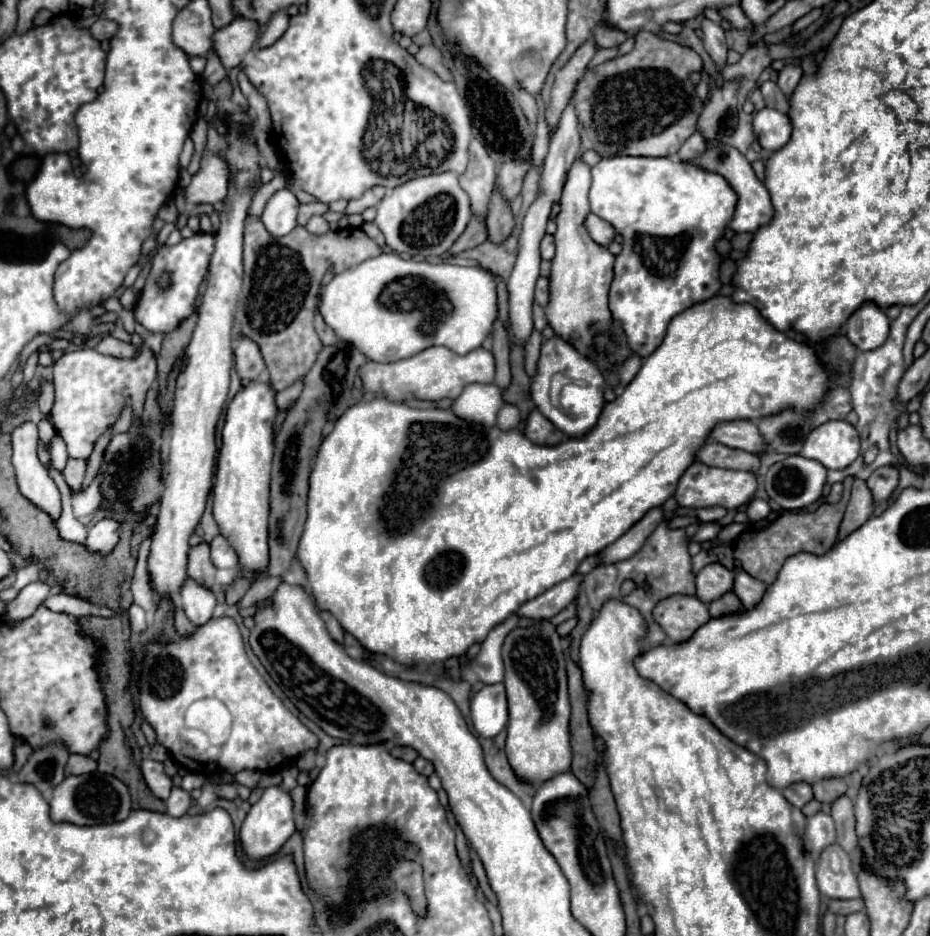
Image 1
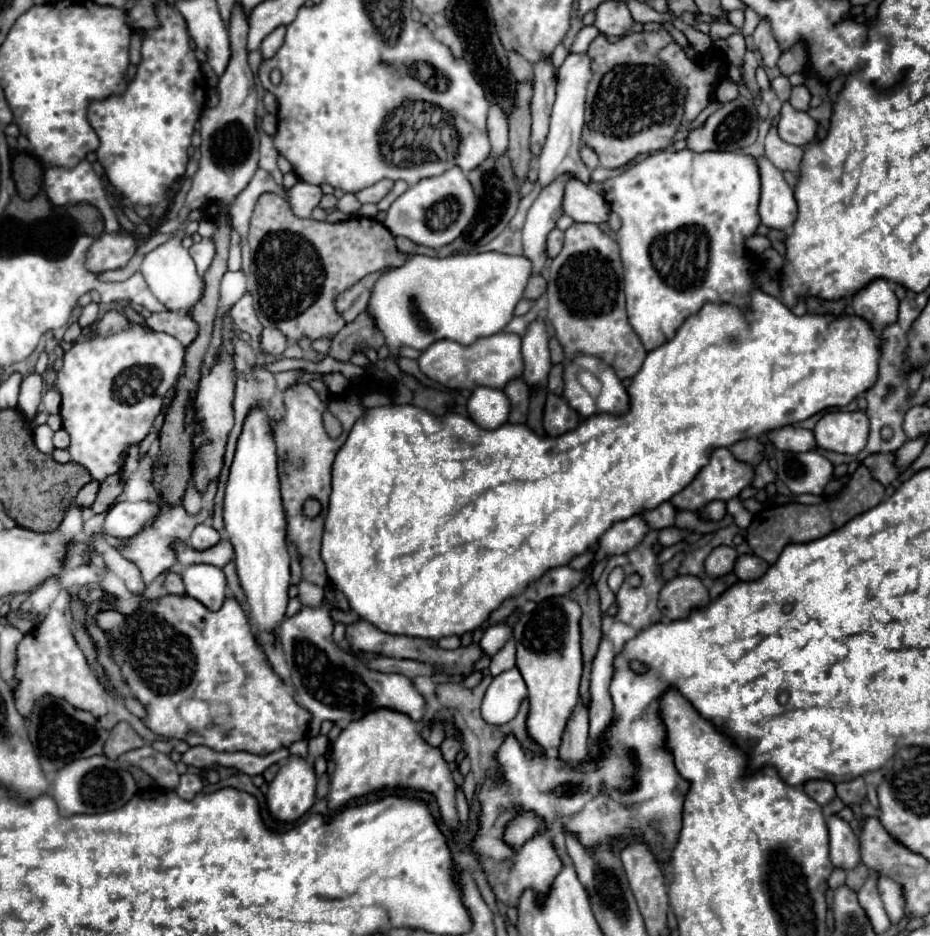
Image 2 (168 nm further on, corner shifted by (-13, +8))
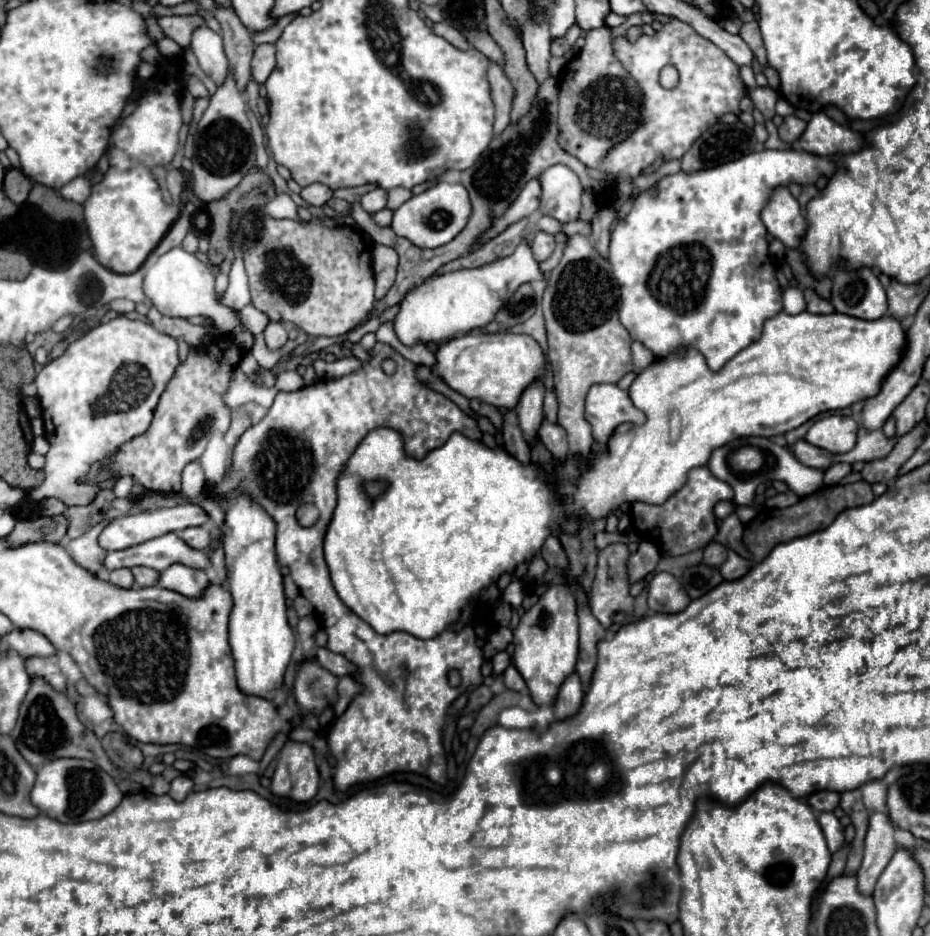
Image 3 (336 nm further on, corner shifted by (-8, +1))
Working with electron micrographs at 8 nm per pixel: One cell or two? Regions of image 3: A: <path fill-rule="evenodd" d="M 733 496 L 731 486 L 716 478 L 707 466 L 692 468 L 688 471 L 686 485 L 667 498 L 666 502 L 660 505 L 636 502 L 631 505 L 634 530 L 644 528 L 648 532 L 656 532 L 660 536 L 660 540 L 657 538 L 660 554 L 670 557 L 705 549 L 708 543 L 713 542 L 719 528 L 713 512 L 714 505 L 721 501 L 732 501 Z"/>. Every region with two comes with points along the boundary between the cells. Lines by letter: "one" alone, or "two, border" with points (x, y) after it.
A: one

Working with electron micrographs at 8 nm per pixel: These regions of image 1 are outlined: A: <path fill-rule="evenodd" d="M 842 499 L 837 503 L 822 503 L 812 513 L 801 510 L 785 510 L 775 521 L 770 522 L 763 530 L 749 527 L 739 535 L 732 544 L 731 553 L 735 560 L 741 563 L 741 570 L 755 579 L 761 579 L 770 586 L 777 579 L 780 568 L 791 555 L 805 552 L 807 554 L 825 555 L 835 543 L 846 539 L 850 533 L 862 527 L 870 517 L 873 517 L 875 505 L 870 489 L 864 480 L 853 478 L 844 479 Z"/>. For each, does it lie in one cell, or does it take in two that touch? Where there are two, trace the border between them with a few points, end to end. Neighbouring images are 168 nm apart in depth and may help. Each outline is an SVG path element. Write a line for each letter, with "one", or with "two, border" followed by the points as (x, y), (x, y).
A: two, border (854, 478), (850, 486), (850, 496), (836, 533), (837, 541)

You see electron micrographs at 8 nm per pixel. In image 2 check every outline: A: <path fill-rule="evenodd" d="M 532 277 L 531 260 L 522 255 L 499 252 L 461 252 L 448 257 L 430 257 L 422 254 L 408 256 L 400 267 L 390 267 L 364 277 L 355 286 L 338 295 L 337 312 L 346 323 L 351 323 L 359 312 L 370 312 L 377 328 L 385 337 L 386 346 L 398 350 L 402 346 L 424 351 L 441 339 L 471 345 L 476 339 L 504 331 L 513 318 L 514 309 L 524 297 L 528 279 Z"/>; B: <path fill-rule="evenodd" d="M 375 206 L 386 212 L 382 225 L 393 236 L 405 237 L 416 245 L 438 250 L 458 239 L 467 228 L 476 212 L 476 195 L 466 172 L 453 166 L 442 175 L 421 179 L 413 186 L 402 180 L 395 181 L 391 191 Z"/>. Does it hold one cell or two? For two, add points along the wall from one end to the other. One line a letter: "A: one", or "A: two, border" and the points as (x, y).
A: two, border (388, 268), (374, 283), (366, 305), (367, 309)
B: two, border (410, 186), (397, 198), (386, 211)

